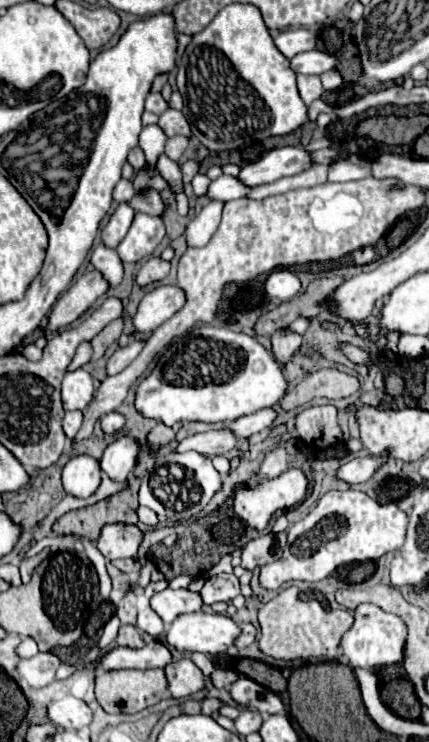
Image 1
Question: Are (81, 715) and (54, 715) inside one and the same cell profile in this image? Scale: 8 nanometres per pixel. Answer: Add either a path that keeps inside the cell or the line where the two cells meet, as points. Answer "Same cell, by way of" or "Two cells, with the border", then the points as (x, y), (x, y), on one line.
Same cell, by way of (67, 713)

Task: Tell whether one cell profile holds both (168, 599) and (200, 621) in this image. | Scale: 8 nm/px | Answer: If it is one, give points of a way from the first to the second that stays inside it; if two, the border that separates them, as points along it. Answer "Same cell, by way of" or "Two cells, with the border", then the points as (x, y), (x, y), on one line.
Two cells, with the border (166, 625), (171, 624), (171, 622), (181, 614), (198, 612), (199, 610), (205, 608)

